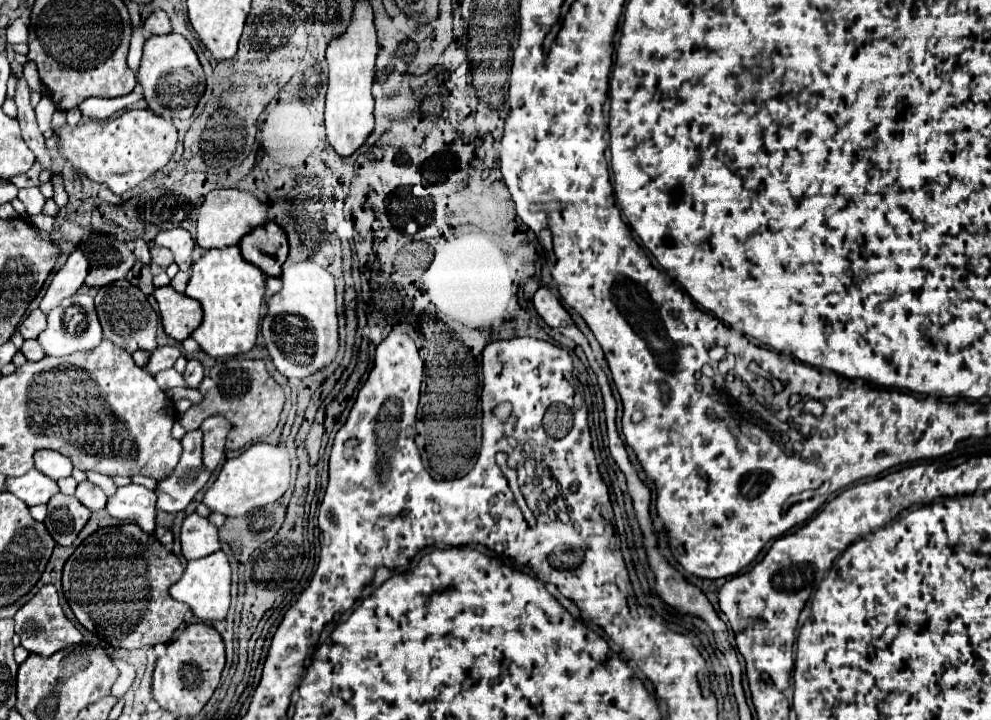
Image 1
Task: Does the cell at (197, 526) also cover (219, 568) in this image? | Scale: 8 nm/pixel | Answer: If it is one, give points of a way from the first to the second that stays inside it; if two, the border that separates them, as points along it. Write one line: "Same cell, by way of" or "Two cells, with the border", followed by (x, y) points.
Two cells, with the border (185, 562), (189, 562), (195, 559), (202, 559), (205, 558), (207, 555), (212, 555), (213, 553), (216, 553), (217, 551), (221, 550)

